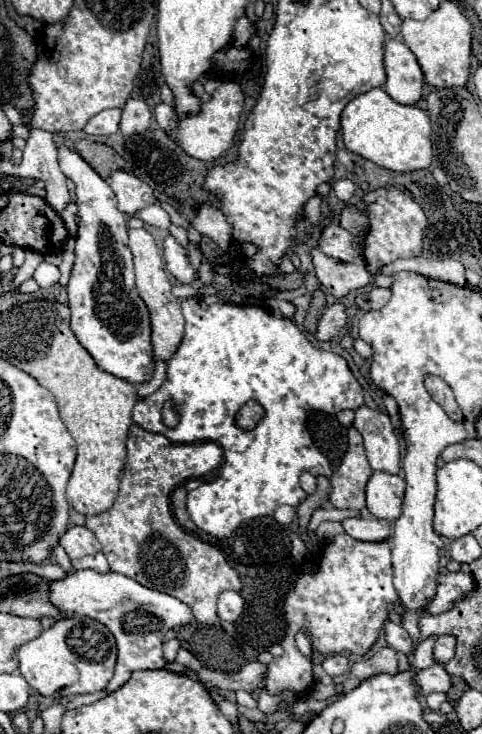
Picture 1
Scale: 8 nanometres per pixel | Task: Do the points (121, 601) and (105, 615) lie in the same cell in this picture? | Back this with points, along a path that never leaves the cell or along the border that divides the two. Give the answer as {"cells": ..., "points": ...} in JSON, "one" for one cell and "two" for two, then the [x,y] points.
{"cells":"one","points":[[109,613]]}

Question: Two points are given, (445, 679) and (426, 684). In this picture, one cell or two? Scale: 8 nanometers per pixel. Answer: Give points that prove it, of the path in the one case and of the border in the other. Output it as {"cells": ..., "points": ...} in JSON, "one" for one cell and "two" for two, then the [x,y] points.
{"cells":"one","points":[[435,681]]}

